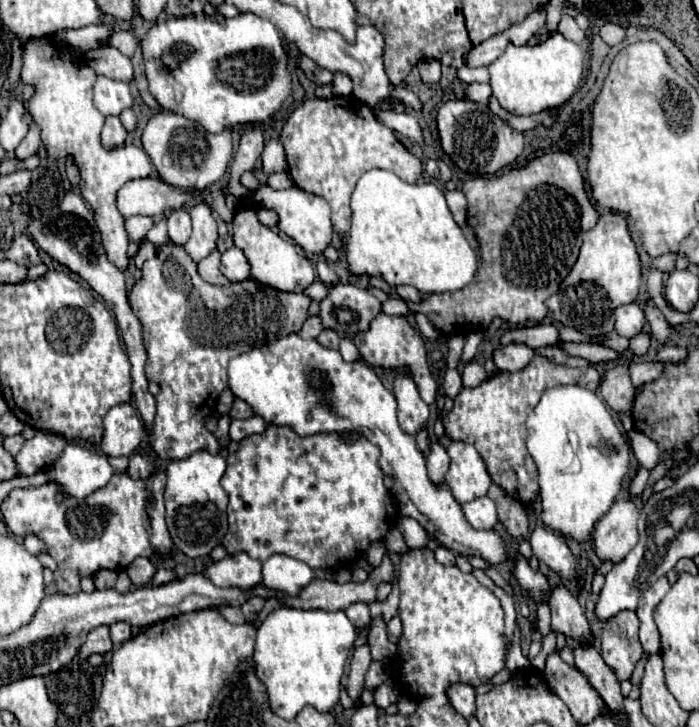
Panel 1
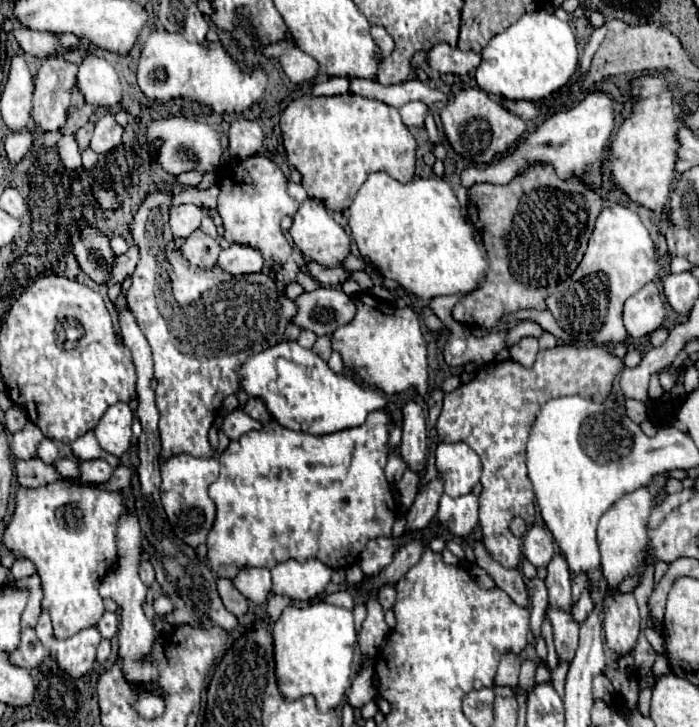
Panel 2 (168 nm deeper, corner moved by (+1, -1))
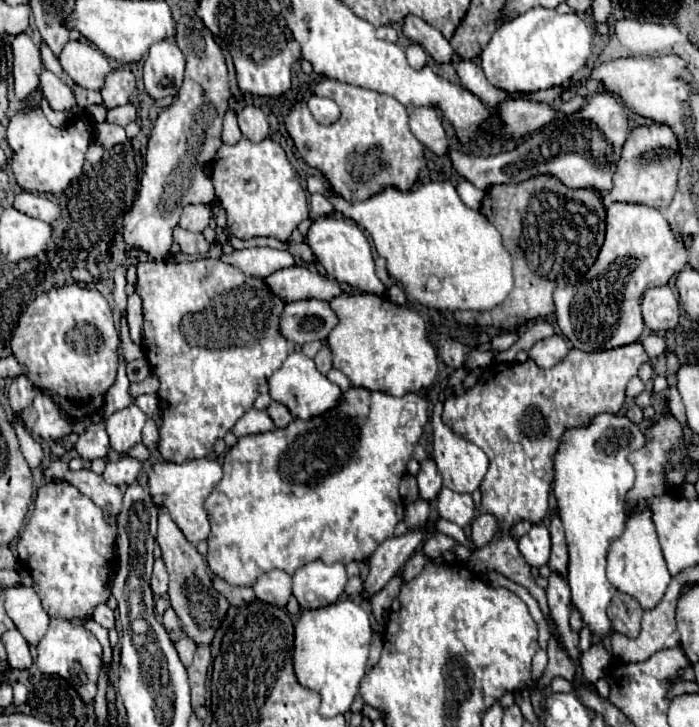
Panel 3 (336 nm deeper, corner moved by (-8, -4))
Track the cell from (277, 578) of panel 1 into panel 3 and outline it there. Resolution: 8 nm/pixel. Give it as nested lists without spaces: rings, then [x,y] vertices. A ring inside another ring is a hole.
[[[319,560],[305,564],[293,576],[293,596],[303,610],[333,604],[347,584],[343,564],[323,564]]]

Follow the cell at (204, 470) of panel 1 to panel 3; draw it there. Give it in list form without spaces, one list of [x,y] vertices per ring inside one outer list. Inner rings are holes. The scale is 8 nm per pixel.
[[[199,458],[199,460],[189,460],[183,464],[155,464],[151,474],[149,474],[149,494],[155,502],[155,506],[165,504],[173,522],[179,526],[179,530],[185,534],[191,544],[197,544],[201,540],[209,538],[211,532],[211,522],[209,514],[205,510],[205,500],[213,492],[213,488],[221,482],[223,478],[223,468],[219,462],[209,460],[209,458]]]

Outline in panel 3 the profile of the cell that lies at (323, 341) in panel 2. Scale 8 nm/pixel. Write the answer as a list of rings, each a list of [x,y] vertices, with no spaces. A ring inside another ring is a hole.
[[[323,344],[323,348],[317,352],[317,356],[315,356],[313,360],[315,360],[317,368],[319,368],[323,374],[327,374],[327,372],[331,370],[331,366],[333,366],[333,354],[331,354],[329,346]]]

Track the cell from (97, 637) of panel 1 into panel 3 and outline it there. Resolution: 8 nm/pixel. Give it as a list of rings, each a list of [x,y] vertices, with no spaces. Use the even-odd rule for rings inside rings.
[[[51,620],[47,634],[37,644],[37,668],[43,674],[59,674],[69,680],[81,694],[85,704],[91,704],[97,692],[97,678],[101,672],[101,644],[87,628],[71,628],[67,620]]]

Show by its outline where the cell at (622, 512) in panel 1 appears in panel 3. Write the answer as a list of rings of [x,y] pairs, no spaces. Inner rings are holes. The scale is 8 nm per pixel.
[[[649,508],[633,512],[625,522],[623,534],[611,540],[611,548],[607,554],[607,578],[617,590],[635,596],[635,600],[639,600],[639,604],[645,610],[655,608],[661,602],[667,584],[671,582],[671,574],[667,572],[665,558],[653,524],[653,512]]]

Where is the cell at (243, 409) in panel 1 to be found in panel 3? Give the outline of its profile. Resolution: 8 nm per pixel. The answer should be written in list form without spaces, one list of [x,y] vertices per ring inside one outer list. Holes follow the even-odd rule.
[[[271,402],[271,404],[267,406],[267,414],[271,416],[271,420],[275,422],[277,428],[285,428],[285,426],[293,420],[291,412],[289,412],[283,404],[279,404],[279,402]]]

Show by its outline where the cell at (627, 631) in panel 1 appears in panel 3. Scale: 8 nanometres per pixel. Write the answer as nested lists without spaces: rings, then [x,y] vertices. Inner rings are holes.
[[[615,592],[607,614],[611,618],[613,630],[627,636],[627,638],[637,638],[641,632],[641,616],[643,616],[643,608],[641,604],[623,592]]]

